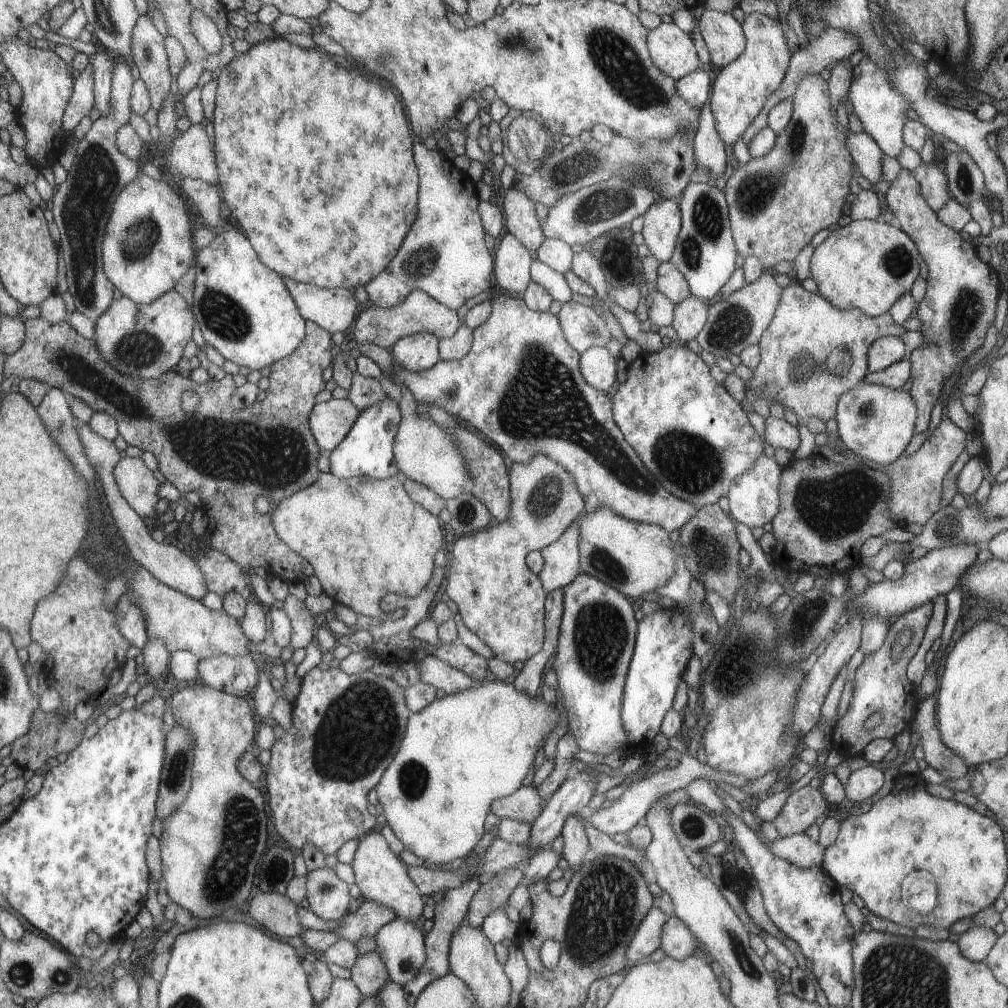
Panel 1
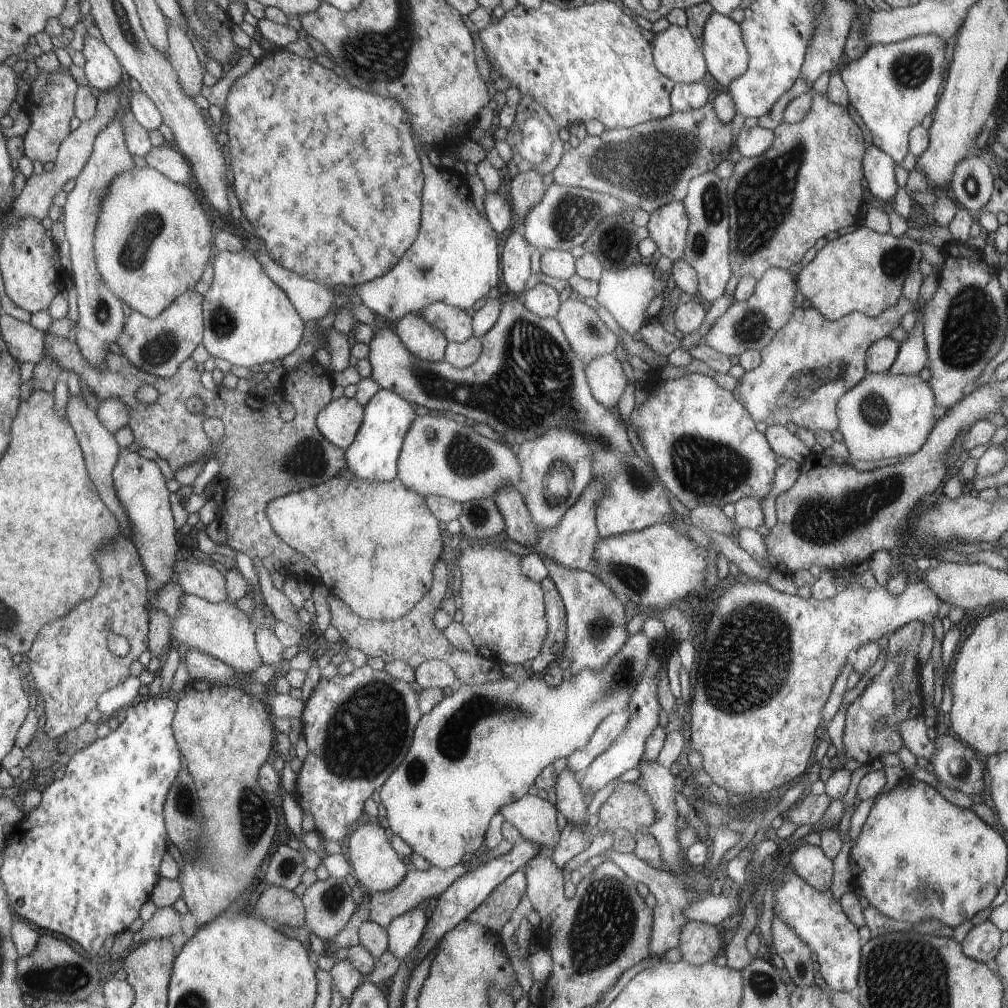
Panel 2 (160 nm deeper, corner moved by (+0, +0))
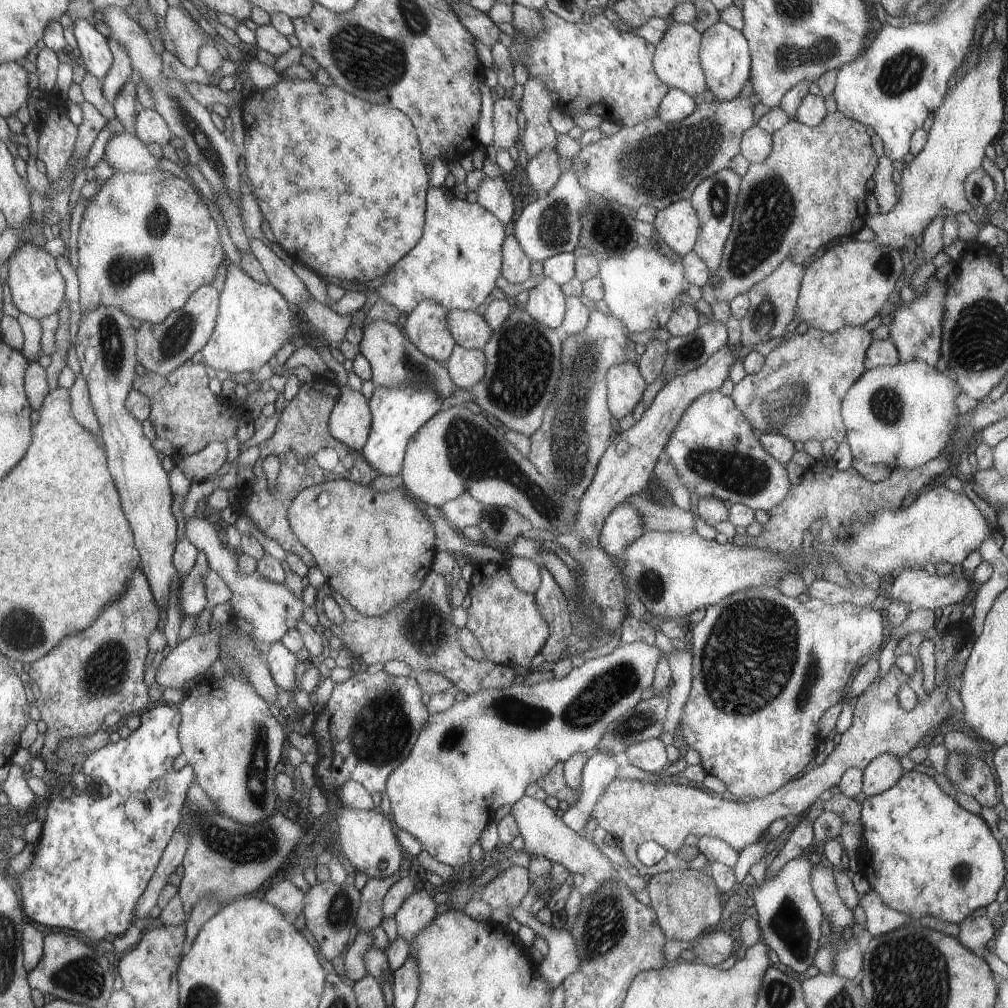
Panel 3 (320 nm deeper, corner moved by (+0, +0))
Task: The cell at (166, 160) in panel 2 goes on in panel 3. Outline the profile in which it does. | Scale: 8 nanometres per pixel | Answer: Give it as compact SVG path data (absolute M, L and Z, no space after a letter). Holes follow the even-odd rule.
M123 132L112 136L105 148L105 158L115 166L117 171L145 173L155 170L160 160L152 156L131 132Z

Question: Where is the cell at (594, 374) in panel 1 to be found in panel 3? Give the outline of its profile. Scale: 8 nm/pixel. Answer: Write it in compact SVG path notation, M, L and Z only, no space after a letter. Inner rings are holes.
M615 364L606 371L606 406L615 421L631 413L646 386L641 372L634 364Z

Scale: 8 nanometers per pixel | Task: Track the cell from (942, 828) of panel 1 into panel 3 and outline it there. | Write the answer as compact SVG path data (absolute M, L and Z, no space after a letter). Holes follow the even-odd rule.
M912 770L905 772L894 786L887 788L883 793L867 796L863 803L860 804L860 822L862 825L863 839L861 842L862 849L859 851L858 858L853 864L856 869L869 883L869 889L879 896L883 903L893 911L907 914L913 922L917 922L922 917L934 917L945 923L954 923L959 925L965 921L976 909L986 907L993 900L997 890L1003 886L1003 880L1006 880L1006 866L1003 866L1003 854L997 844L997 840L991 836L987 824L981 822L979 816L973 816L969 811L963 810L951 796L947 796L931 776L920 774Z

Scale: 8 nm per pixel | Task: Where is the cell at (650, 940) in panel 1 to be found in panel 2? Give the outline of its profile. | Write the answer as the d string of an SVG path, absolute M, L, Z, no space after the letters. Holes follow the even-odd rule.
M608 848L600 852L599 856L608 857L610 862L613 862L615 866L625 871L636 883L643 884L648 889L648 892L655 897L655 906L652 909L653 925L651 926L650 933L649 954L661 956L669 949L676 948L681 926L686 922L685 918L681 916L681 910L687 908L690 903L693 903L693 896L689 894L689 890L685 890L683 884L679 884L669 872L652 868L647 862L637 858L635 854L623 854L623 852L615 850L615 848Z

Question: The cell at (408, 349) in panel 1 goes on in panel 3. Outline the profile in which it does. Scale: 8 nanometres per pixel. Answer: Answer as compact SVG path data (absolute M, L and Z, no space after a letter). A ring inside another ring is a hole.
M433 300L419 302L410 314L402 317L405 336L428 358L445 360L453 352L453 336L446 324L447 310Z

